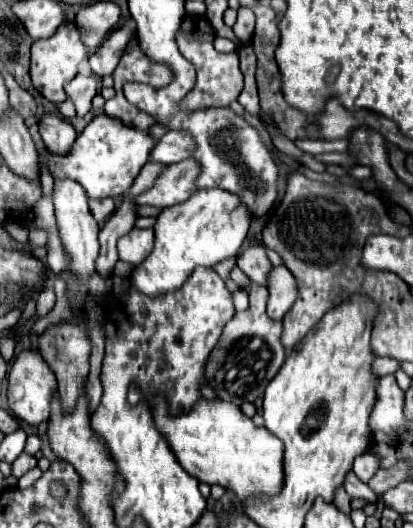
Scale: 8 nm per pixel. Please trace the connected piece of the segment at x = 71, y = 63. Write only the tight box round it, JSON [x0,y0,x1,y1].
[29,22,87,104]

